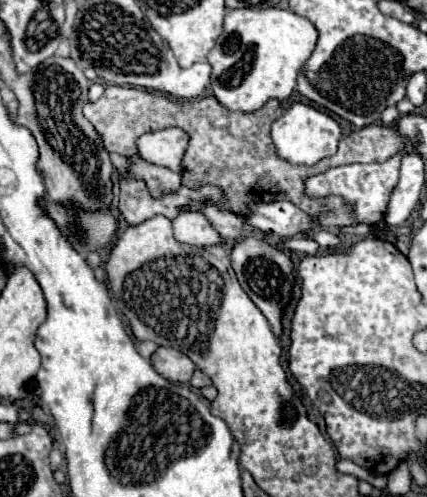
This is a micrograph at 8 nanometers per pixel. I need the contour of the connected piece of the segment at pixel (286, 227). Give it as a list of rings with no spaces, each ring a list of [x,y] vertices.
[[[267,202],[267,204],[251,204],[251,214],[241,216],[247,224],[275,234],[279,238],[291,238],[299,234],[311,232],[311,218],[293,206],[291,202]]]

